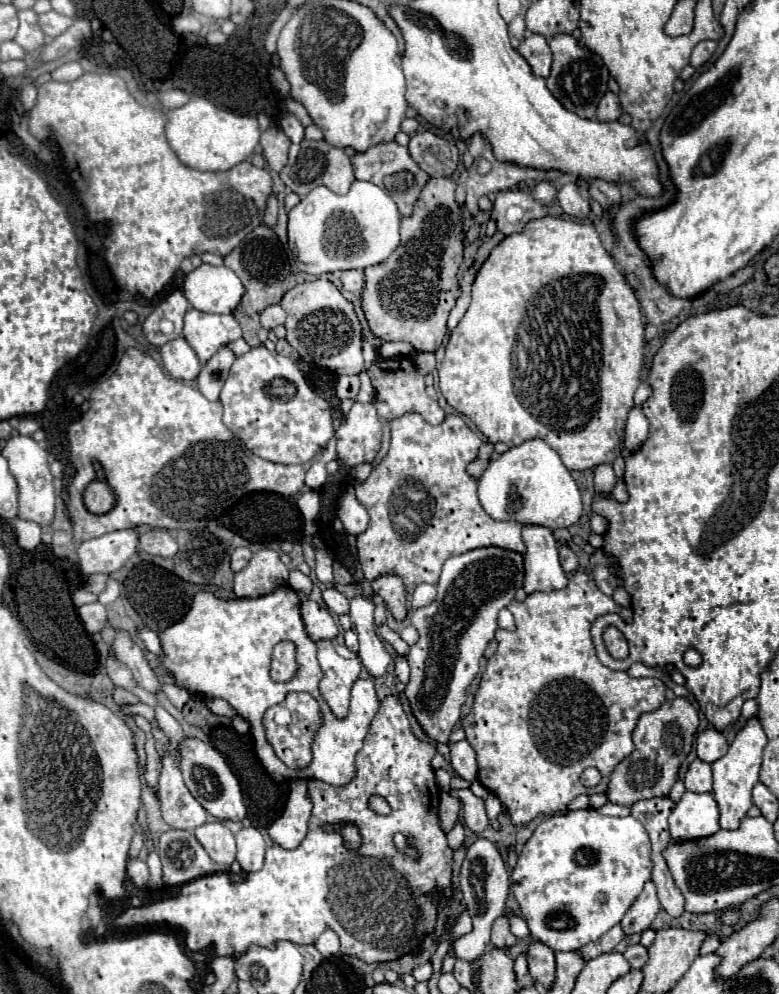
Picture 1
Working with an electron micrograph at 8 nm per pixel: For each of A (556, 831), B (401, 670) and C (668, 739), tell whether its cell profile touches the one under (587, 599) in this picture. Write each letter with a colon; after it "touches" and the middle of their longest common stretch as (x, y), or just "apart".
A: touches (550, 815)
B: apart
C: touches (633, 743)

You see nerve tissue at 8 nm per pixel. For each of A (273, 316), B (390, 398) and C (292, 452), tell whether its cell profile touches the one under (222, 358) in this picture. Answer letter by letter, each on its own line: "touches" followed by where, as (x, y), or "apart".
A: apart
B: apart
C: touches (226, 378)

